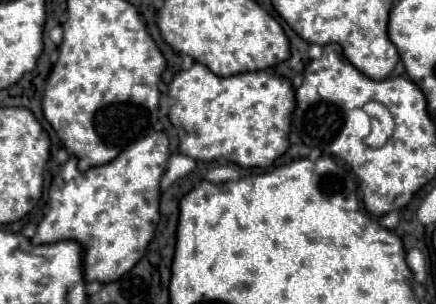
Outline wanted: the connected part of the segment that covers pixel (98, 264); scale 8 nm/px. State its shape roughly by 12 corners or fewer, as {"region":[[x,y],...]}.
{"region":[[161,131],[79,173],[69,157],[31,243],[77,241],[117,281],[159,221]]}

